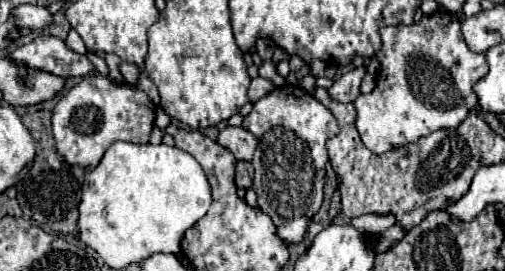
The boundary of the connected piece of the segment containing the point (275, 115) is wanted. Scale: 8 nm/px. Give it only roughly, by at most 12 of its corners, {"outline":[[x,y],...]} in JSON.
{"outline":[[276,87],[244,117],[258,139],[258,207],[300,243],[322,205],[326,141],[318,99]]}

